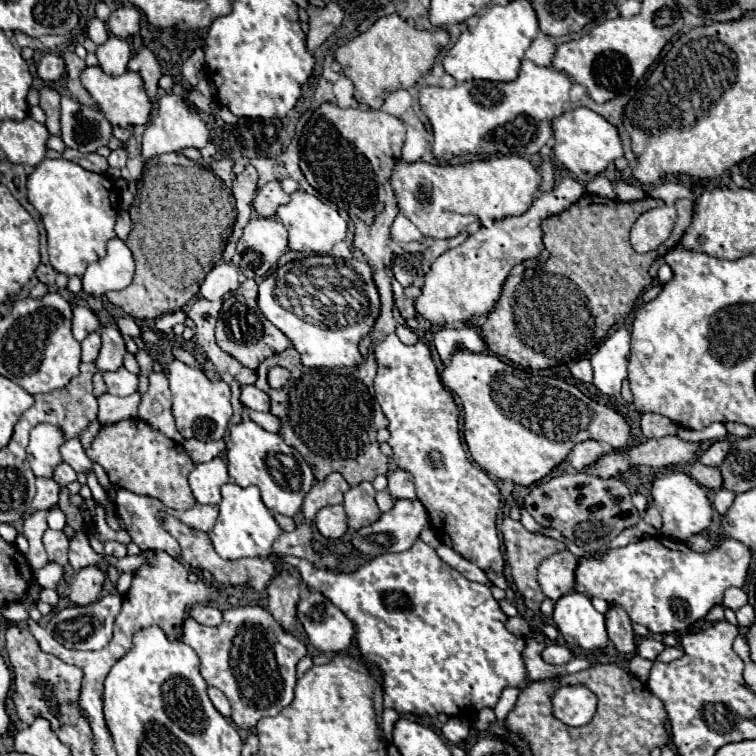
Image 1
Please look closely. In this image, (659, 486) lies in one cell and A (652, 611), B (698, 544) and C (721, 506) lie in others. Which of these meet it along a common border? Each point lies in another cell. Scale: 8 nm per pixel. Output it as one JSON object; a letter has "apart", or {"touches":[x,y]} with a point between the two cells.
{"A":{"touches":[671,538]},"B":{"touches":[694,535]},"C":{"touches":[711,502]}}

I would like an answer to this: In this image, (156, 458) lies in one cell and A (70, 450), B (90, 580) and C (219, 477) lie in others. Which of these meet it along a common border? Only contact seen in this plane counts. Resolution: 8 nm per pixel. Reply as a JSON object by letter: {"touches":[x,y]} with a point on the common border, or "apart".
{"A":{"touches":[87,455]},"B":"apart","C":{"touches":[189,484]}}

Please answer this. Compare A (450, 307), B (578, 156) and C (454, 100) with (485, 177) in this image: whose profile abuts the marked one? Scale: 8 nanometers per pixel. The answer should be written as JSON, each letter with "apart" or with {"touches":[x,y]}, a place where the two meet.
{"A":{"touches":[529,206]},"B":"apart","C":{"touches":[503,154]}}

